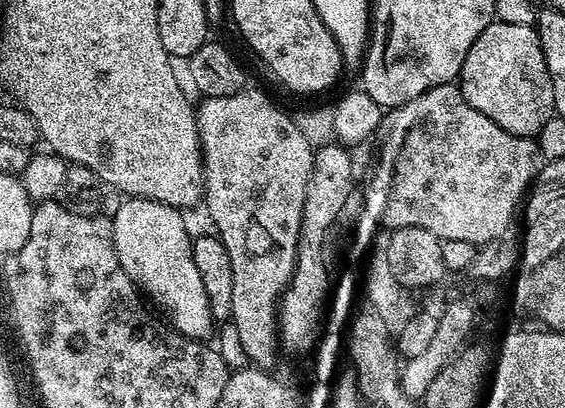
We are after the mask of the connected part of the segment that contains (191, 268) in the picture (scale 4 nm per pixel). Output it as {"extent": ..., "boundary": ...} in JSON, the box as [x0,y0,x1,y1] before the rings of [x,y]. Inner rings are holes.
{"extent":[112,196,216,339],"boundary":[[[126,196],[121,200],[123,202],[112,213],[114,247],[120,268],[124,268],[127,276],[151,303],[154,301],[163,310],[161,313],[174,329],[186,338],[209,339],[209,334],[211,337],[215,333],[216,323],[200,268],[196,268],[192,233],[182,219],[183,211],[147,198]]]}

